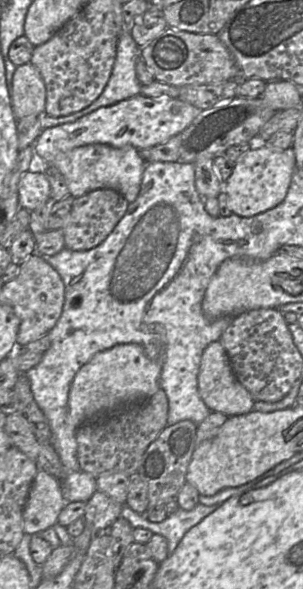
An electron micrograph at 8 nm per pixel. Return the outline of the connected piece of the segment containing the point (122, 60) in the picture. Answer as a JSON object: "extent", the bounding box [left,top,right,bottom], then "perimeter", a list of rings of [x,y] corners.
{"extent":[43,31,141,129],"perimeter":[[[123,31],[117,46],[116,60],[110,79],[101,95],[88,107],[67,116],[51,117],[43,113],[43,129],[71,123],[100,107],[114,105],[120,101],[141,94],[141,83],[136,74],[136,64],[140,58],[141,48],[134,41],[130,31]]]}

